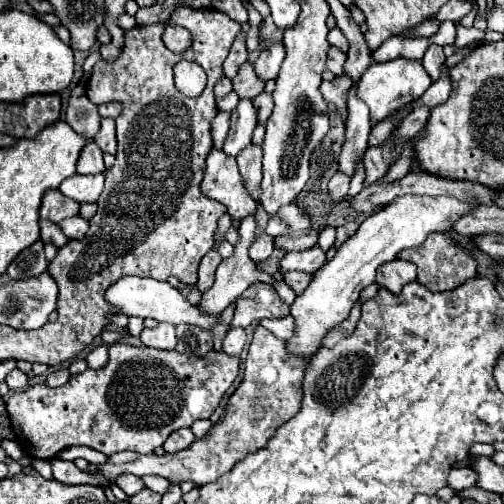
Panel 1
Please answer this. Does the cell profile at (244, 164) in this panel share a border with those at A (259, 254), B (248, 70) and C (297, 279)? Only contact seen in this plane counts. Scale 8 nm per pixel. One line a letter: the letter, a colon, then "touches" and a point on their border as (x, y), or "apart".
A: apart
B: apart
C: apart

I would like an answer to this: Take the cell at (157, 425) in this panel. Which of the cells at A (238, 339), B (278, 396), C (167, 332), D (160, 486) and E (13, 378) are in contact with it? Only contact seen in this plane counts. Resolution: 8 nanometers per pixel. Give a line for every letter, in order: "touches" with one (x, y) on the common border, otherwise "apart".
A: touches (229, 354)
B: touches (131, 451)
C: touches (157, 348)
D: apart
E: touches (19, 389)

